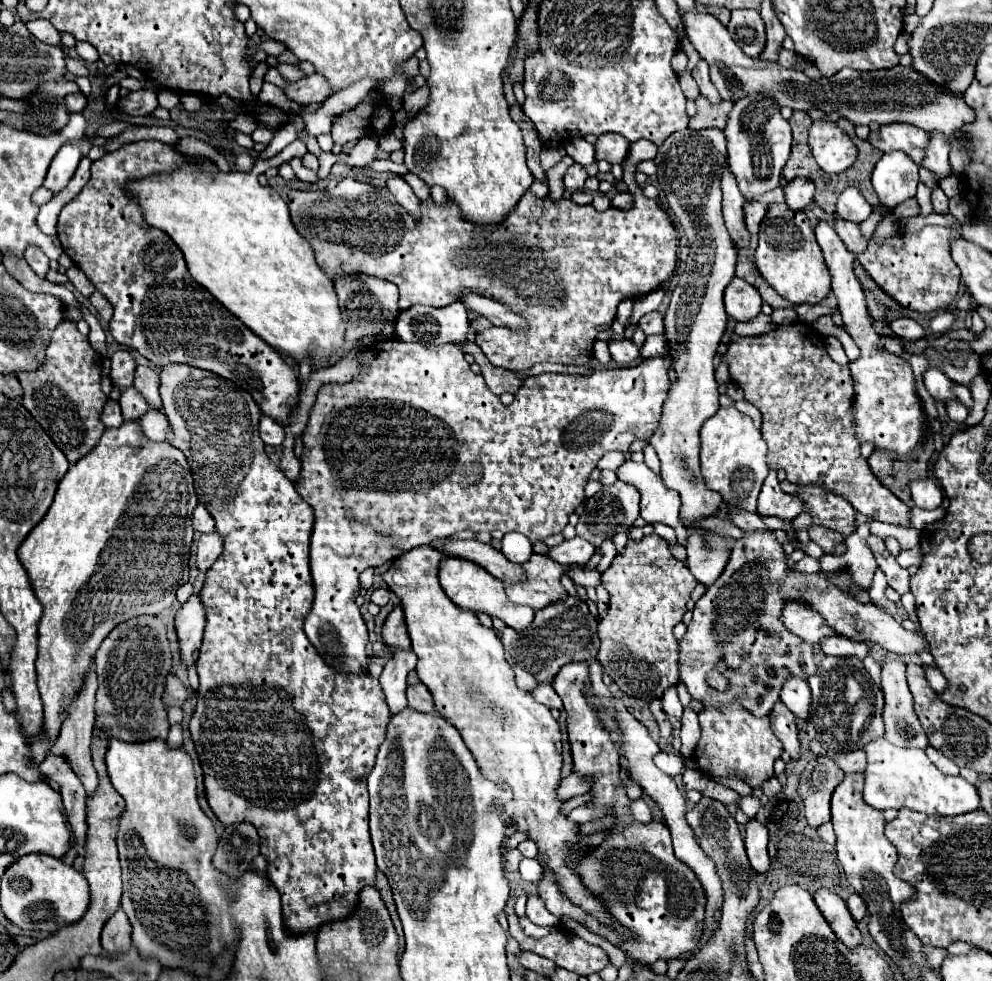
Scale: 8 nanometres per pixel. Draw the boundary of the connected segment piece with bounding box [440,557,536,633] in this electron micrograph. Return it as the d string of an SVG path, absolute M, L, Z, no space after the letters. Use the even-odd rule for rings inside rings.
M444 557L444 561L440 563L440 585L446 591L446 595L452 599L452 603L458 605L460 609L498 617L518 633L528 629L534 621L536 611L532 607L522 607L522 605L512 603L508 599L508 595L504 593L502 581L492 577L488 571L480 569L480 565L476 565L476 563L470 563L470 561L458 559L458 557Z

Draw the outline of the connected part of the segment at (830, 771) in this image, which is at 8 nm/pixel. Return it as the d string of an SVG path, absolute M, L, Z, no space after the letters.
M814 757L808 761L800 781L800 795L804 797L802 801L810 827L830 821L830 795L842 779L844 773L832 759Z

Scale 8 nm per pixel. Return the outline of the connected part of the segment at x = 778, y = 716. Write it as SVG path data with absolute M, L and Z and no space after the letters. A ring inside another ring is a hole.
M778 701L772 709L772 731L774 735L782 741L784 751L792 757L792 759L800 759L804 749L802 743L798 739L798 729L796 729L796 717L792 717L792 713L784 707L782 701Z

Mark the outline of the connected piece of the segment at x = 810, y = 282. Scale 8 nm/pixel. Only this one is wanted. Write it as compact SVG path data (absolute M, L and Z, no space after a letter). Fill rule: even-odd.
M770 205L766 217L780 217L786 221L762 221L760 225L760 243L756 249L756 265L760 275L790 303L820 303L830 293L830 275L806 213L790 211L786 205Z

